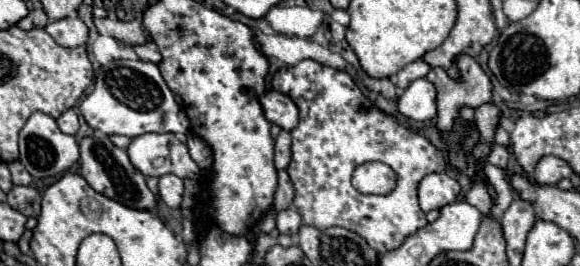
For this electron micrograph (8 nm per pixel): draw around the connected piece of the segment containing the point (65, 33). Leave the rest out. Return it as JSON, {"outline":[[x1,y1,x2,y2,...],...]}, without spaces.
{"outline":[[65,17,59,21,49,21,45,31,61,47,79,47,87,43,87,25,79,17]]}

